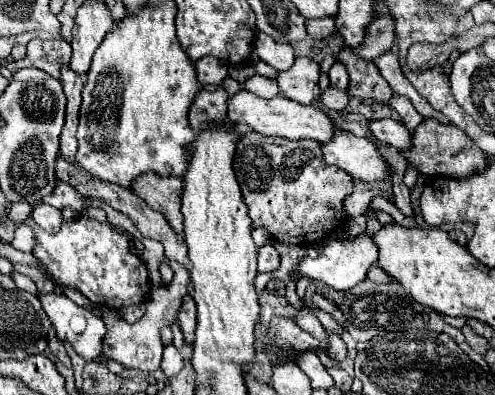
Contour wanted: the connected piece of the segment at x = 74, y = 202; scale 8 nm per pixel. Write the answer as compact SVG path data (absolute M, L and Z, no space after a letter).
M58 182L56 184L56 188L54 188L54 192L48 196L48 198L44 198L44 202L48 202L50 206L56 206L56 208L66 208L66 206L70 206L70 208L74 208L76 212L80 212L80 210L84 210L84 196L82 194L78 194L70 184L66 184L66 182Z

